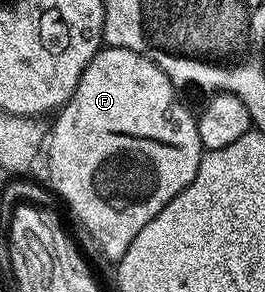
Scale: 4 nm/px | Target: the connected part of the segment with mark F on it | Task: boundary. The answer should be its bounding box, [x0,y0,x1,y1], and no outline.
[45,47,205,263]

